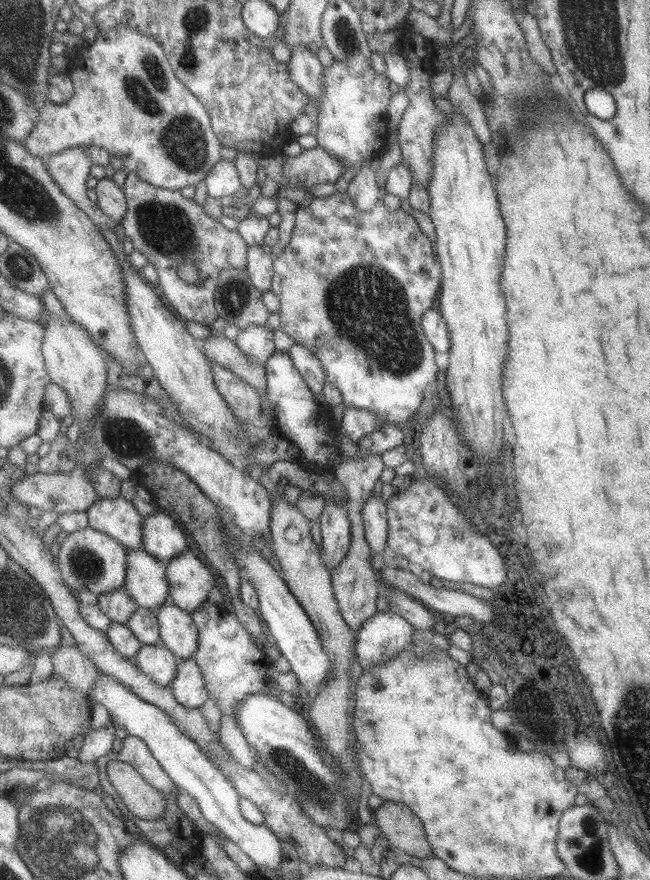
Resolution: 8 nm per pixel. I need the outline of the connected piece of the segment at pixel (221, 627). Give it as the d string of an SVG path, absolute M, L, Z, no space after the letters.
M205 601L192 617L200 629L199 648L194 657L204 670L211 697L220 702L223 715L231 716L237 726L241 726L236 712L238 702L251 695L267 693L271 681L267 677L267 666L271 667L273 663L265 656L260 643L245 628L236 613L227 611L221 604Z

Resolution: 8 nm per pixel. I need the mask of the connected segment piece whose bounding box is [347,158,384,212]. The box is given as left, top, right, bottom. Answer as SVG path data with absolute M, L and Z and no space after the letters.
M373 158L362 163L363 169L352 178L347 188L348 195L361 212L371 212L378 205L384 192L377 183L377 173L369 168L371 160Z

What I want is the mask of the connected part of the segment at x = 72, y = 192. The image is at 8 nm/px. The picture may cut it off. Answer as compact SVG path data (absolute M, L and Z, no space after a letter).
M81 147L68 148L59 154L51 156L50 161L46 162L49 174L55 179L55 182L61 187L65 194L72 198L77 206L84 210L93 222L102 230L106 226L115 228L117 222L112 216L109 216L97 202L93 202L87 194L87 180L91 176L93 168L90 156L86 150Z

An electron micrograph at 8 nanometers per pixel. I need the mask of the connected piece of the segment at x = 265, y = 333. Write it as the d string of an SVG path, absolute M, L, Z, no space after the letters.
M249 326L240 330L234 341L253 362L263 366L277 351L274 333L268 326Z

